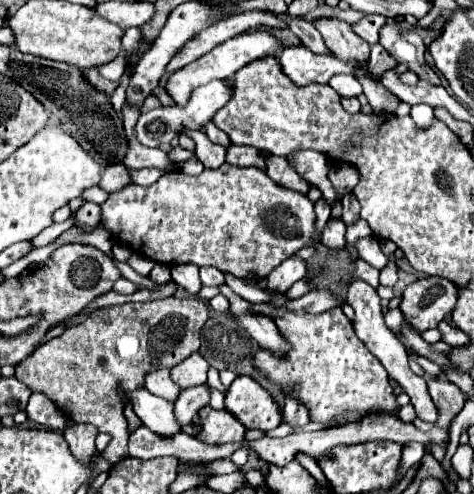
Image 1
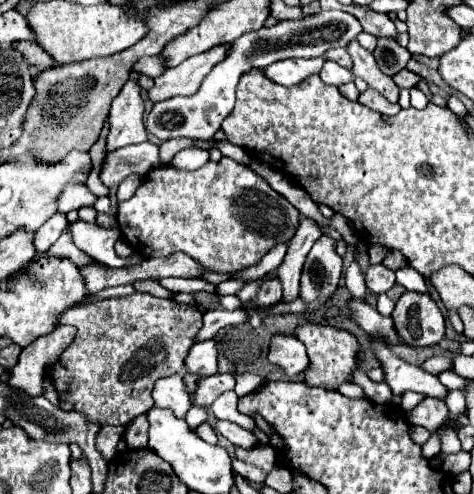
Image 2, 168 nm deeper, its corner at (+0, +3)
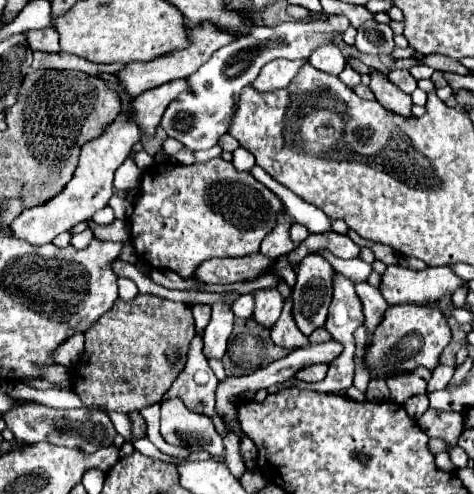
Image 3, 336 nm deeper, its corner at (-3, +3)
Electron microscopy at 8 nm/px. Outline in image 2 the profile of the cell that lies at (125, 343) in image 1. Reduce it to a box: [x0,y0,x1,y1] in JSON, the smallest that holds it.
[45,294,203,424]

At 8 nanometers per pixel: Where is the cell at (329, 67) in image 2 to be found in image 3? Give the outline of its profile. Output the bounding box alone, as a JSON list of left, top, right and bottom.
[308,44,346,76]

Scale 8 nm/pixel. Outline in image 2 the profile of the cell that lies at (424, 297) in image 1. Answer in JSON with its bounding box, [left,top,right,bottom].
[393,292,445,348]

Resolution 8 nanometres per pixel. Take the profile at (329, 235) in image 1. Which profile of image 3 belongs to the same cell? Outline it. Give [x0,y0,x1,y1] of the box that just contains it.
[292,254,332,336]

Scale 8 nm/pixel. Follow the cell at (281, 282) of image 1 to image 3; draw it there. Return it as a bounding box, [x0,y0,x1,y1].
[254,288,284,330]

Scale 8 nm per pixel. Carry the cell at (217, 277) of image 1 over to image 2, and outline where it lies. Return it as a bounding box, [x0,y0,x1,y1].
[231,244,287,282]

